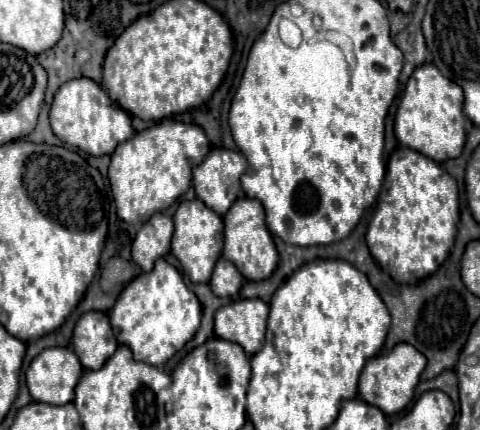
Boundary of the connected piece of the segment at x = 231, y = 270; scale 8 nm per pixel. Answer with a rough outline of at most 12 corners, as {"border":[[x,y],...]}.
{"border":[[216,262],[212,292],[220,298],[236,296],[244,276],[232,262]]}

